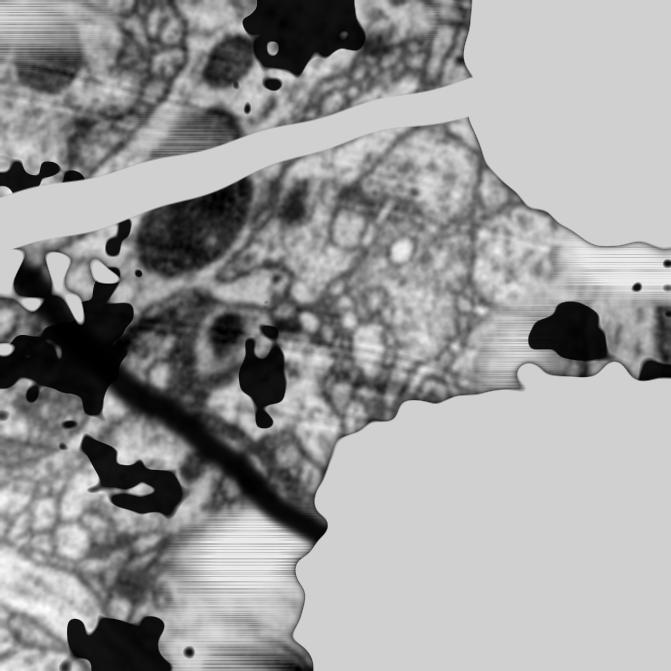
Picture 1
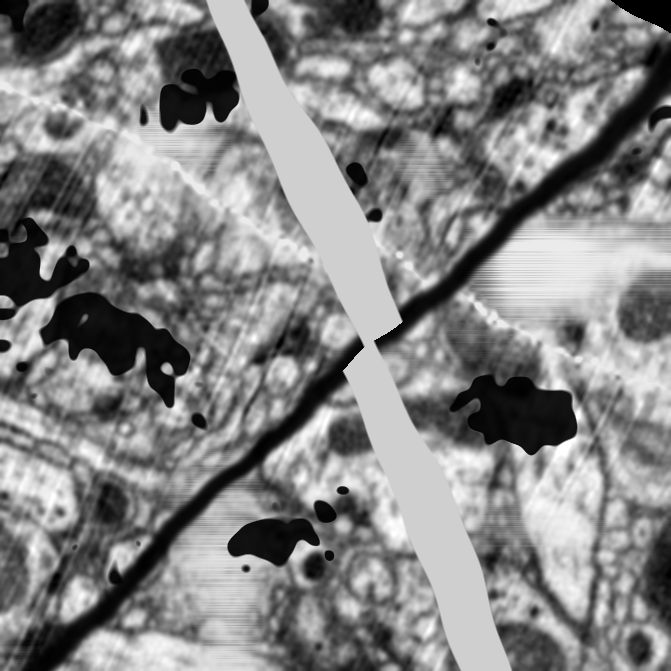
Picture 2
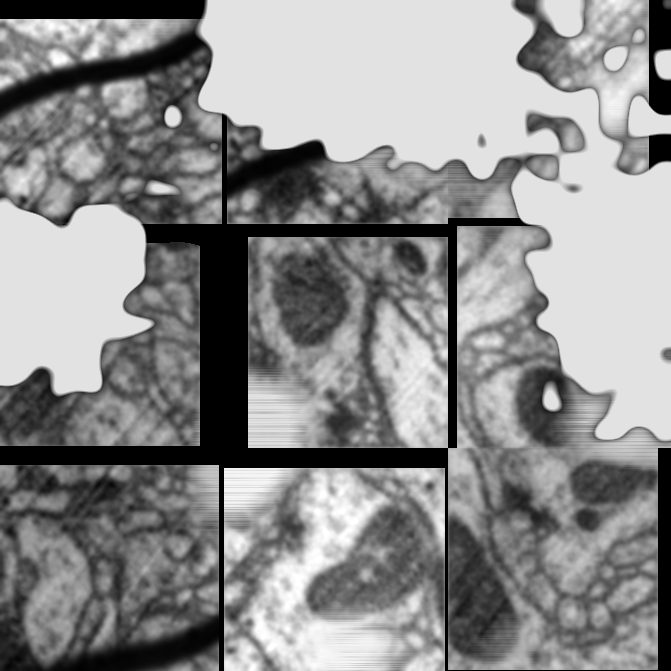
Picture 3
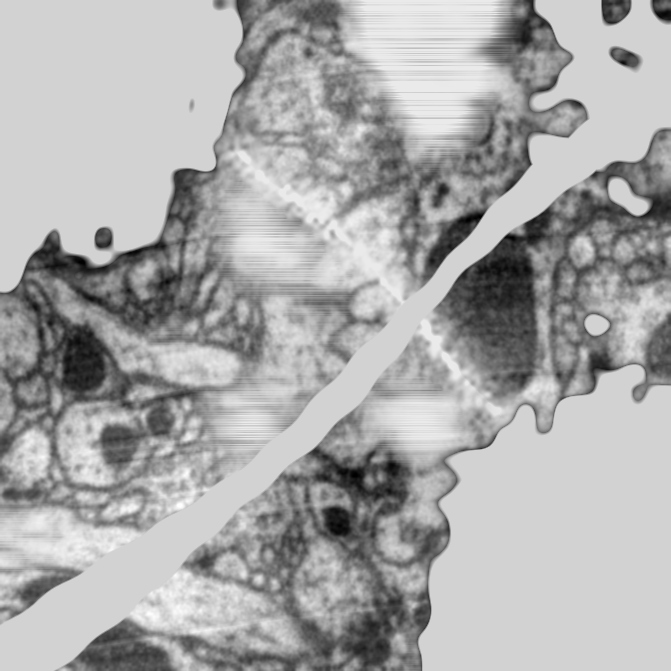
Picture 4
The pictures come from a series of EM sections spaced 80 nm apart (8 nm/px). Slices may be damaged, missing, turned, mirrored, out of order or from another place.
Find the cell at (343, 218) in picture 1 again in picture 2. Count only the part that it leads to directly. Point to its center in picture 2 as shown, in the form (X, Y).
(339, 329)

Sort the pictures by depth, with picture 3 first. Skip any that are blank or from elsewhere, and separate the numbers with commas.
3, 2, 4, 1

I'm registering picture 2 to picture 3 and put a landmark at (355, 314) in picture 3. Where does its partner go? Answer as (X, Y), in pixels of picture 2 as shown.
(559, 639)

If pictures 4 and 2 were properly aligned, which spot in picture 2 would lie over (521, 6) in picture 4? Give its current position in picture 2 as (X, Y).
(524, 57)

